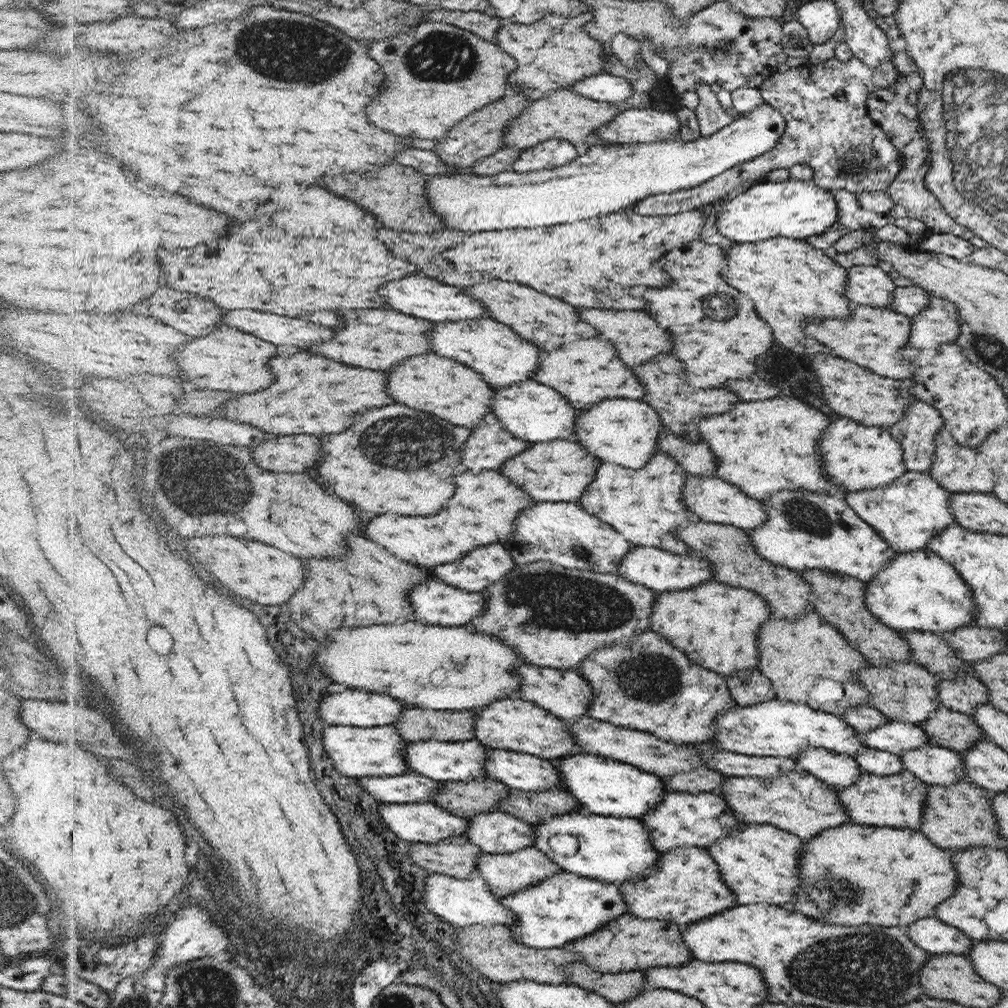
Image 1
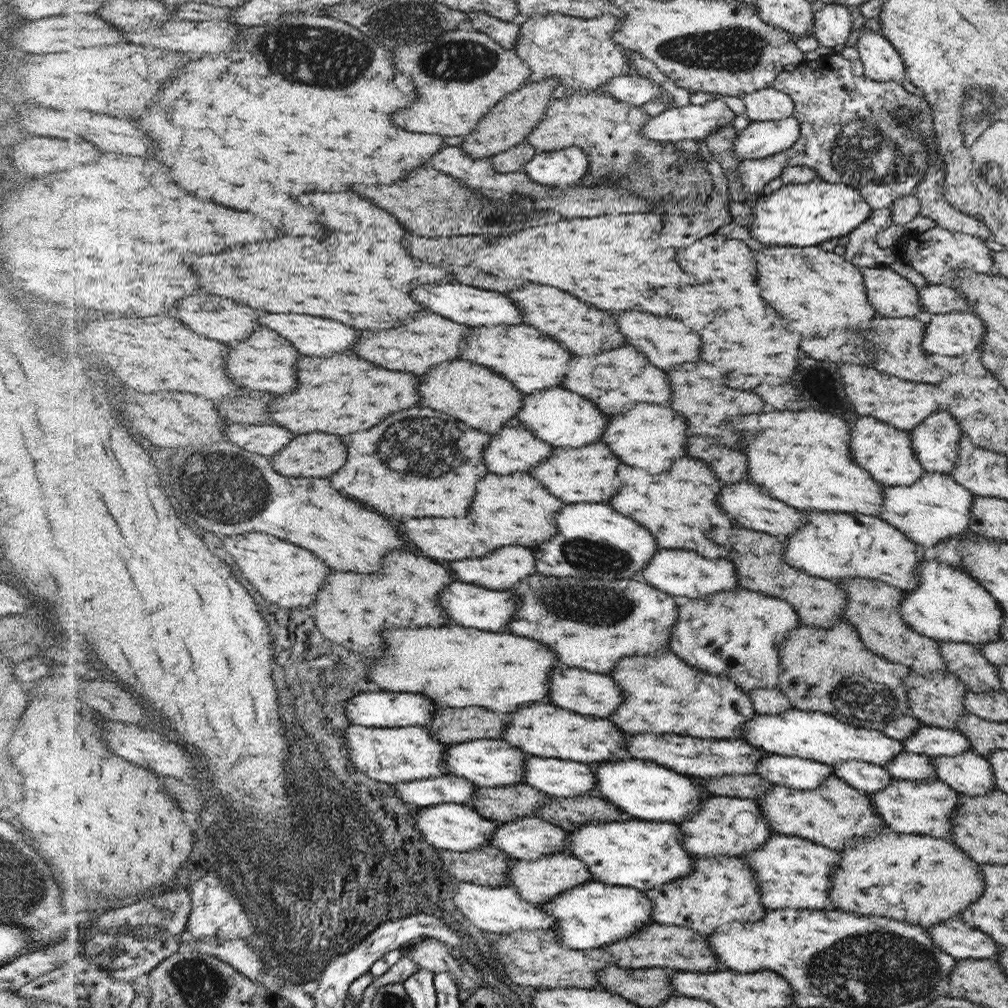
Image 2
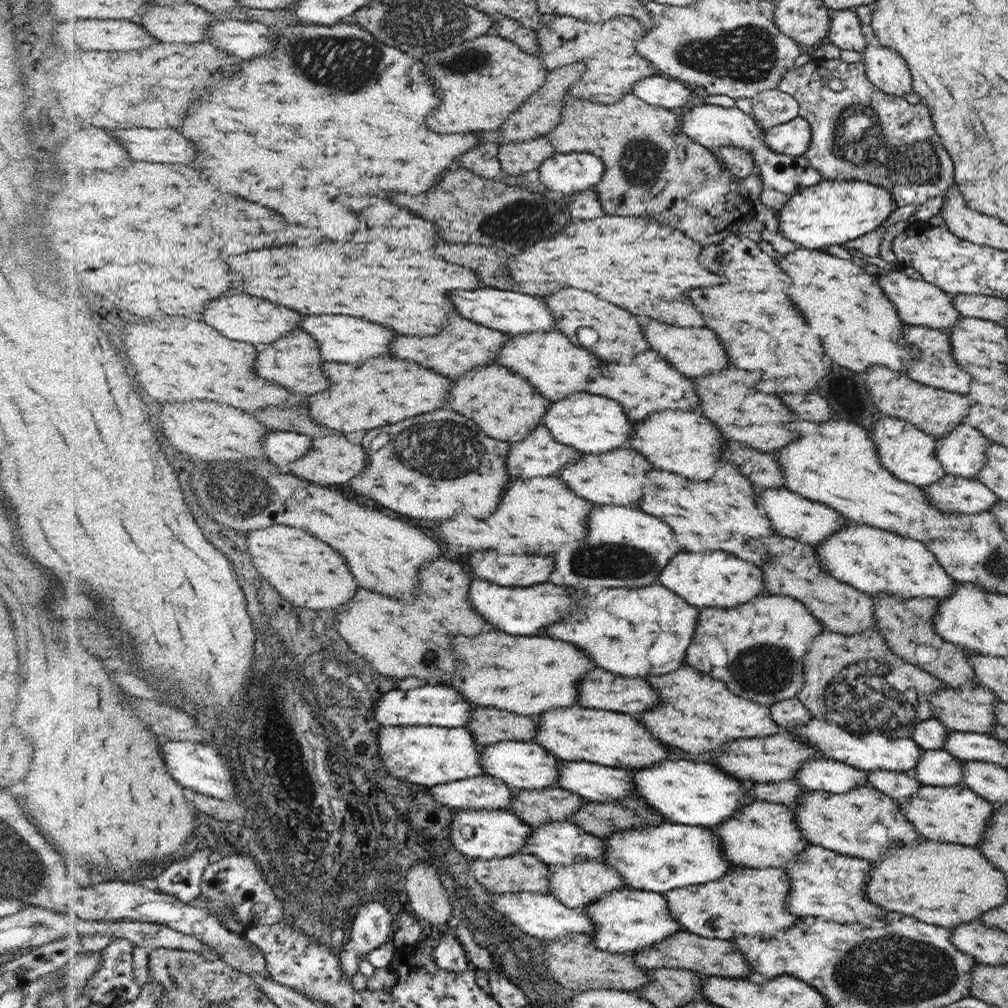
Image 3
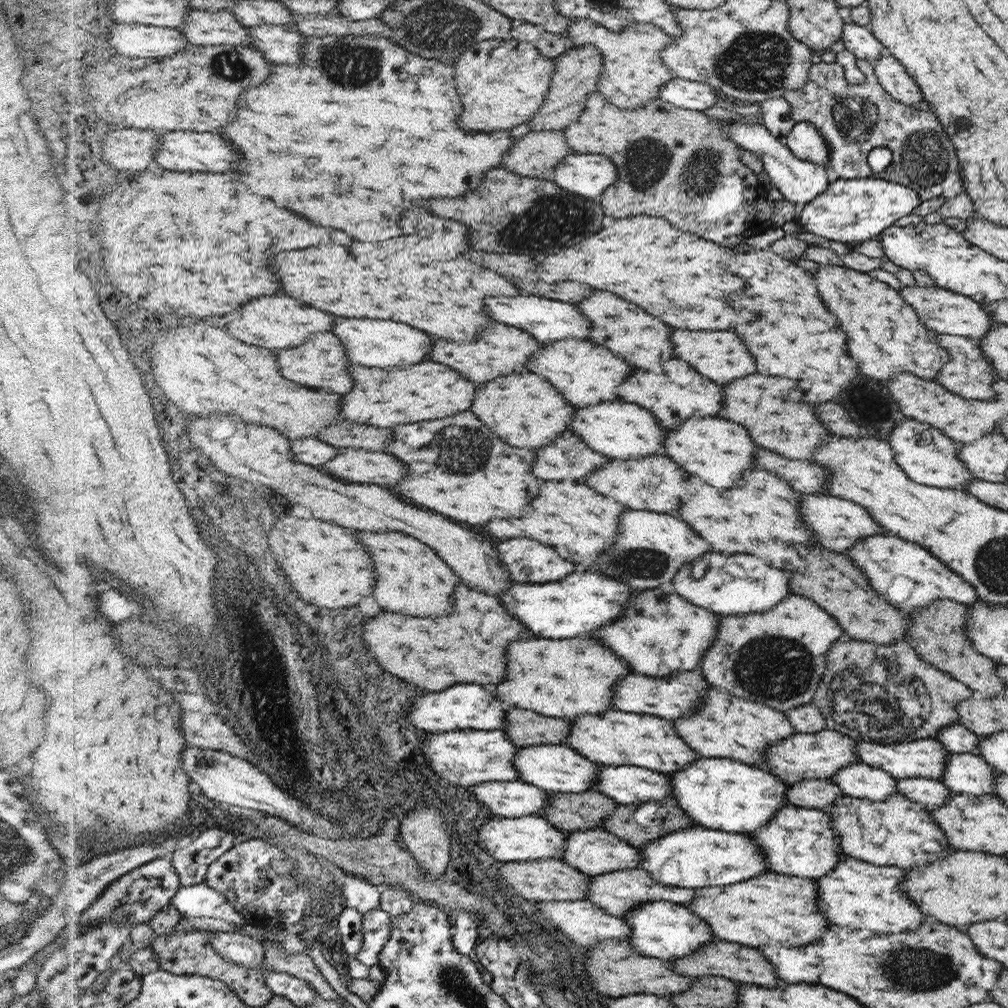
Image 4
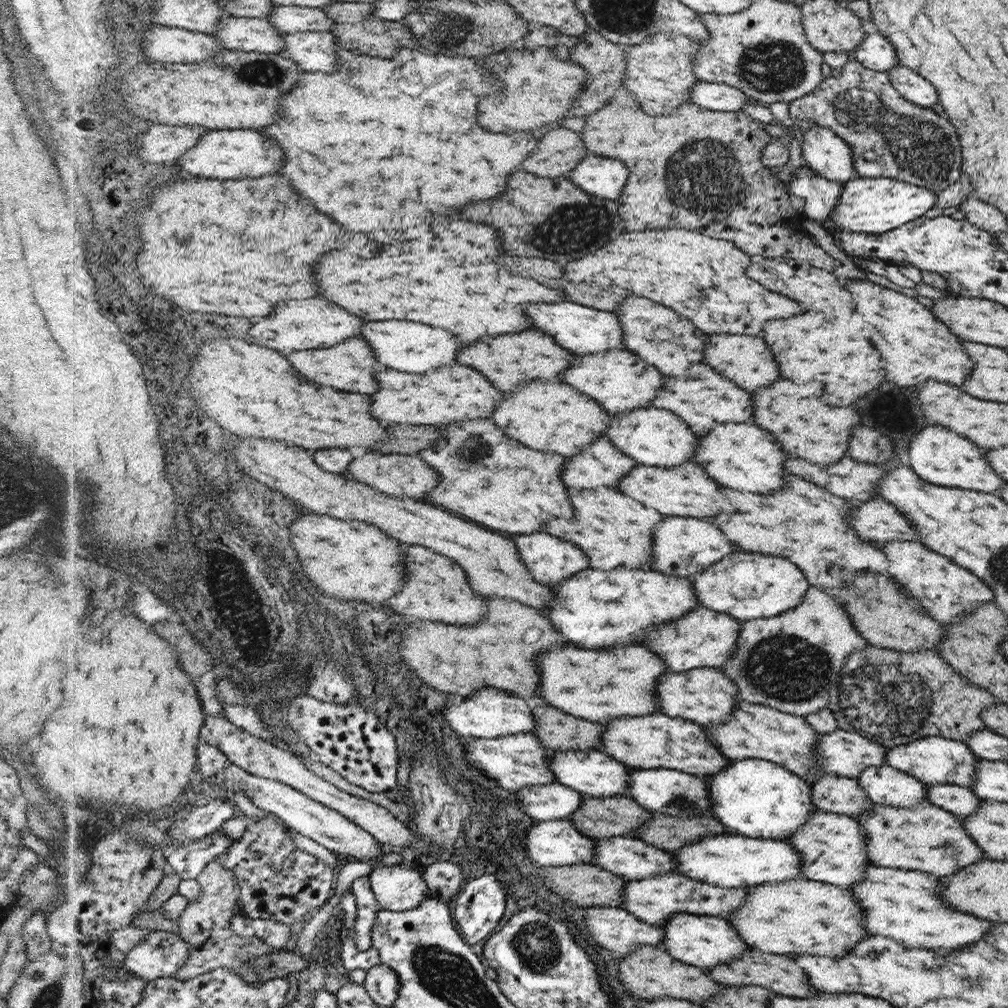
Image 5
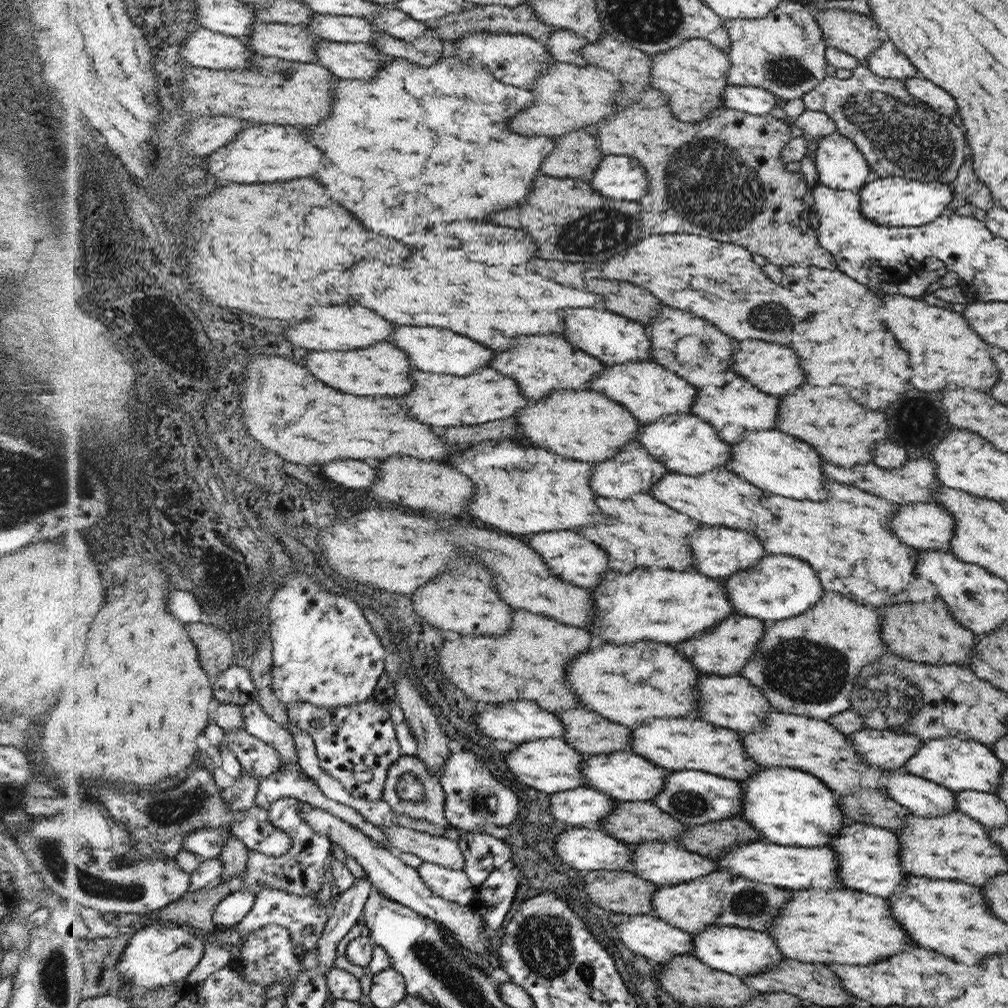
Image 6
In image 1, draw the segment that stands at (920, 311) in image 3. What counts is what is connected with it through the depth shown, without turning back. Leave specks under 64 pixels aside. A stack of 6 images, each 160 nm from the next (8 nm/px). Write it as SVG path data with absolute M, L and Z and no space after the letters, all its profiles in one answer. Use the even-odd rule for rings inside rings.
M872 265L848 268L847 296L852 305L888 309L895 298L896 287L892 278L881 267Z

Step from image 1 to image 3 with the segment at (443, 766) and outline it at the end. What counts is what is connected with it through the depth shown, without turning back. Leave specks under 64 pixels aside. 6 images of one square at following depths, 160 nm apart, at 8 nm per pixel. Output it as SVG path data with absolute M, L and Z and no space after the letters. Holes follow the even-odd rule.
M506 741L483 747L481 765L486 775L508 783L514 789L542 790L556 786L559 782L561 761L548 749L534 742Z

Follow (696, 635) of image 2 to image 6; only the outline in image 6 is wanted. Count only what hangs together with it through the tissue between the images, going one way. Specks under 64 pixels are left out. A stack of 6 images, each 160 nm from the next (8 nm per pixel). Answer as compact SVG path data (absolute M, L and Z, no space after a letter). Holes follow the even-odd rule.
M825 591L820 603L812 606L808 613L784 620L765 621L765 636L757 644L755 656L739 675L763 690L773 710L826 721L851 708L856 692L856 674L860 675L860 670L890 651L881 637L881 626L883 618L875 607L860 605L840 593Z

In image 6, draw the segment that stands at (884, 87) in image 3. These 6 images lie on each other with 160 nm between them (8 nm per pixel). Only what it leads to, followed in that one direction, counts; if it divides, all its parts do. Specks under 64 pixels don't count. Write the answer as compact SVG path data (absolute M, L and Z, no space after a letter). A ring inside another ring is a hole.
M910 76L910 78L904 80L904 86L908 92L928 103L940 115L948 114L948 116L952 116L952 114L958 112L954 98L946 90L942 90L940 86L925 80L922 76Z

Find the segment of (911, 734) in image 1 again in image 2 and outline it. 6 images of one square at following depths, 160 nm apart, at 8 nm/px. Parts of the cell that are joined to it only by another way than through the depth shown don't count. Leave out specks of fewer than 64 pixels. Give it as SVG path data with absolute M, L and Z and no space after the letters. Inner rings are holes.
M923 725L912 736L906 740L900 740L904 746L904 751L914 754L927 754L928 756L958 756L967 750L971 750L969 738L958 730L948 730L945 728L929 727Z

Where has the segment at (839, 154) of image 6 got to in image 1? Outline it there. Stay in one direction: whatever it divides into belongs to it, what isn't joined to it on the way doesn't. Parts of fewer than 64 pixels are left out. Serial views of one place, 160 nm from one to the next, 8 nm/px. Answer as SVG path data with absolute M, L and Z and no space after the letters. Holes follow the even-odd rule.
M767 103L750 108L735 122L712 135L700 136L696 141L660 140L658 142L638 142L634 144L593 144L571 164L558 168L536 170L534 172L506 171L490 176L476 174L432 174L426 175L426 190L429 190L430 206L442 216L446 226L466 233L484 230L506 230L522 226L548 226L560 222L576 222L586 218L601 217L607 214L626 212L630 206L646 197L672 194L692 190L733 166L748 162L774 149L787 130L787 122L775 108Z

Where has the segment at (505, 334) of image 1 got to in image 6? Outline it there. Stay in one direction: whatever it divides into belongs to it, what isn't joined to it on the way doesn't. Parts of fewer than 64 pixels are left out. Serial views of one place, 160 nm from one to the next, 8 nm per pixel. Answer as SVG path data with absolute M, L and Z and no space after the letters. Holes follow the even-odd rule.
M656 361L606 364L606 369L593 378L591 390L624 405L643 424L652 424L669 414L689 414L697 396L694 385Z

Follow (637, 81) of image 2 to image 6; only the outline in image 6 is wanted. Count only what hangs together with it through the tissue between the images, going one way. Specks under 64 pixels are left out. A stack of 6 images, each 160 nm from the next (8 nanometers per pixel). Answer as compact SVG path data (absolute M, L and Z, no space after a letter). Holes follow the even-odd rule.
M730 85L724 91L723 103L724 108L744 111L747 114L766 115L783 102L772 92L766 92L759 87Z

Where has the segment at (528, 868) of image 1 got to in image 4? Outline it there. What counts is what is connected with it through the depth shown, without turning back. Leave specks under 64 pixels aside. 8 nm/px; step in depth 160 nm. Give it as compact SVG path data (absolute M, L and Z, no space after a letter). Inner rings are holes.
M638 867L632 870L615 870L615 872L609 872L608 874L592 876L586 900L595 904L605 913L623 918L629 910L632 910L639 904L643 904L643 902L668 900L688 907L693 898L695 898L695 889L681 886L664 886L662 883L656 882L648 874L647 870Z

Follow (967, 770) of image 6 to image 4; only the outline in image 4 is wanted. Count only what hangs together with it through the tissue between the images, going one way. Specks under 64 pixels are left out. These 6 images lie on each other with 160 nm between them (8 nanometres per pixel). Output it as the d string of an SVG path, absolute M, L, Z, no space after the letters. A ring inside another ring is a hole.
M929 738L888 745L860 740L857 753L862 763L874 768L881 768L889 772L894 778L922 777L940 781L945 776L945 766L947 766L947 760L949 760L949 753L952 752L948 752L947 748L938 739Z

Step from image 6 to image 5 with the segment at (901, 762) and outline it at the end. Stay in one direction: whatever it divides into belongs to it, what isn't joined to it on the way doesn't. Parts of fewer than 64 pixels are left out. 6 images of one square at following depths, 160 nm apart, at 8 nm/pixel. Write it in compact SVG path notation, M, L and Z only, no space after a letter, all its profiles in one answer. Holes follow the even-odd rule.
M839 728L830 734L820 735L815 757L819 760L819 765L825 774L856 779L869 766L886 765L887 749L882 743L874 742L871 738Z

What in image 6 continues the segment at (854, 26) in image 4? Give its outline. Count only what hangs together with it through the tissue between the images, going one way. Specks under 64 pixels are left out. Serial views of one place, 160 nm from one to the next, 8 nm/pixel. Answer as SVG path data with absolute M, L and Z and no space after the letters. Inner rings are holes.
M891 41L883 43L868 59L866 64L873 74L881 78L908 79L919 76L917 68Z

